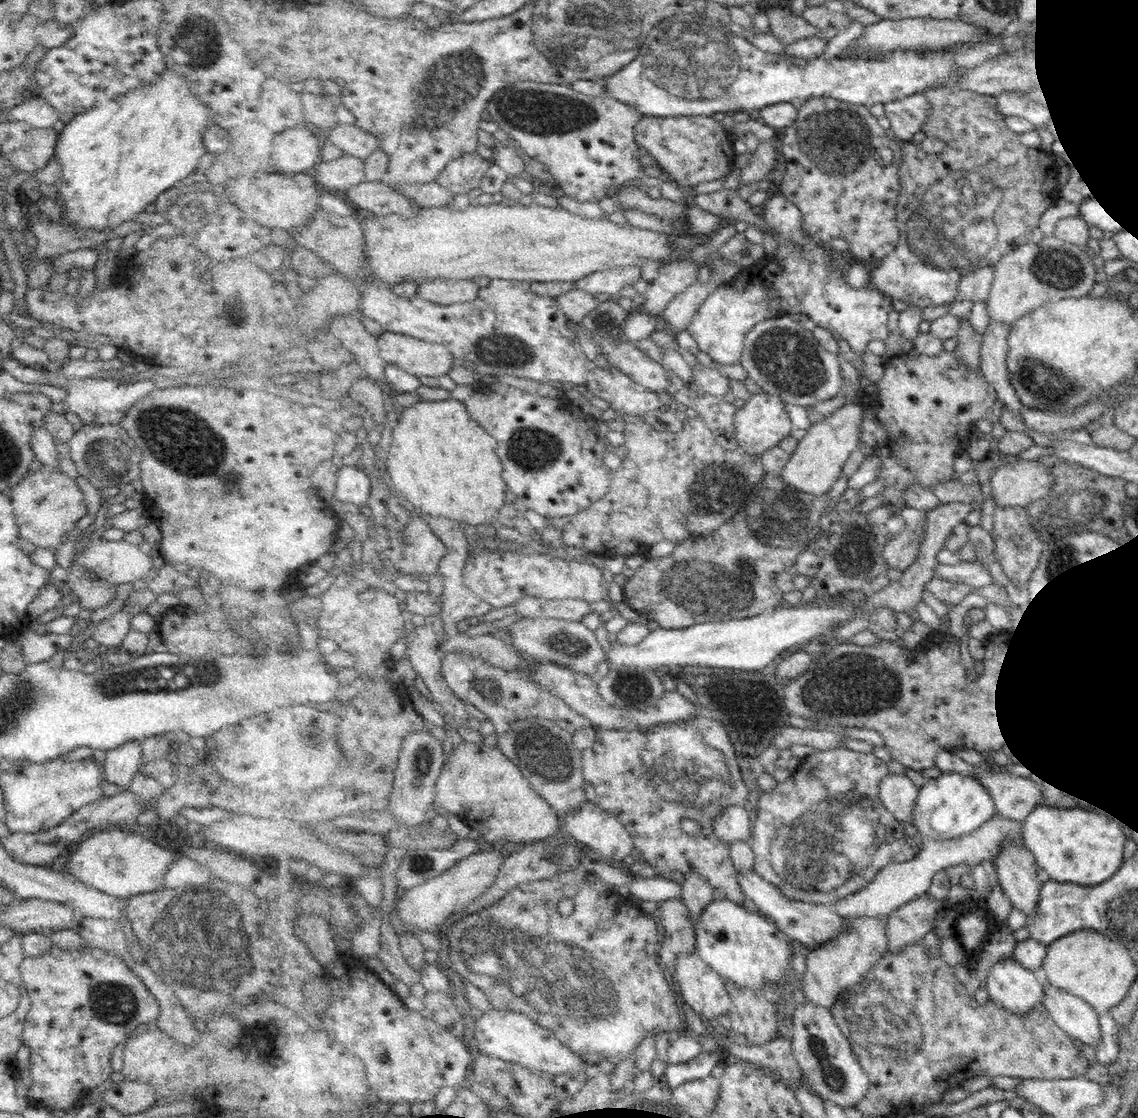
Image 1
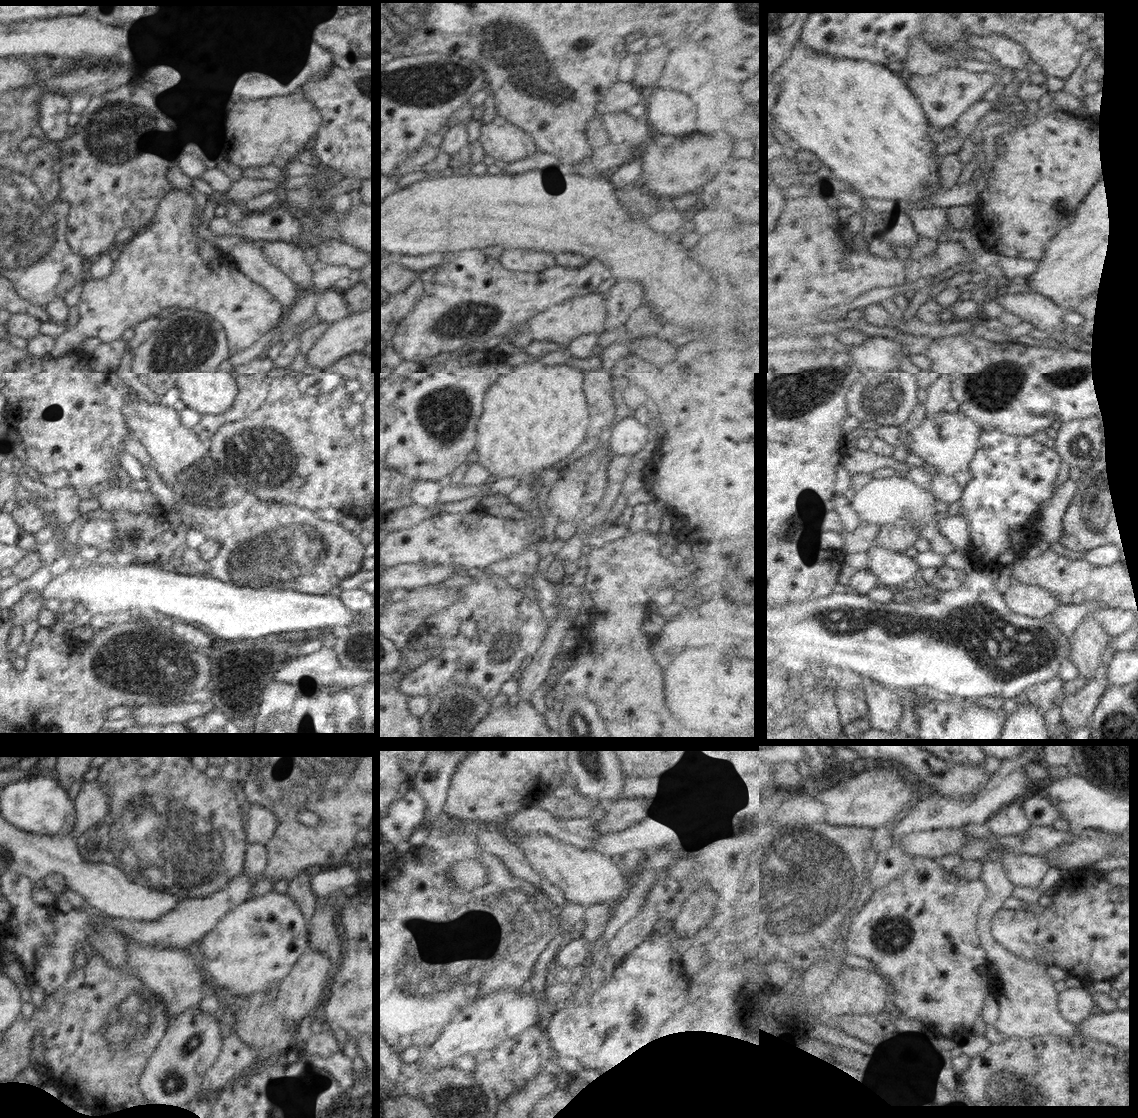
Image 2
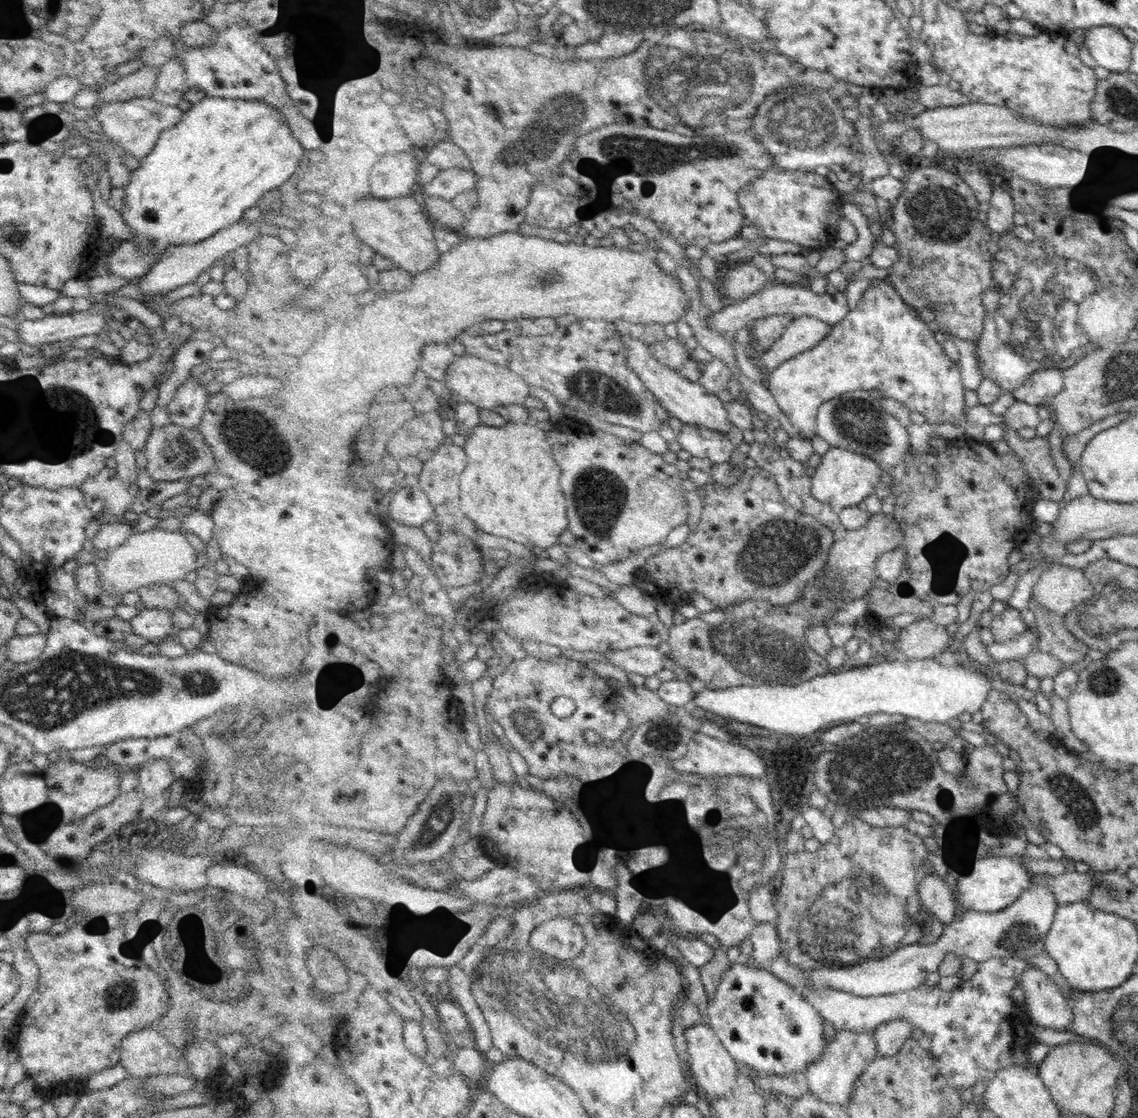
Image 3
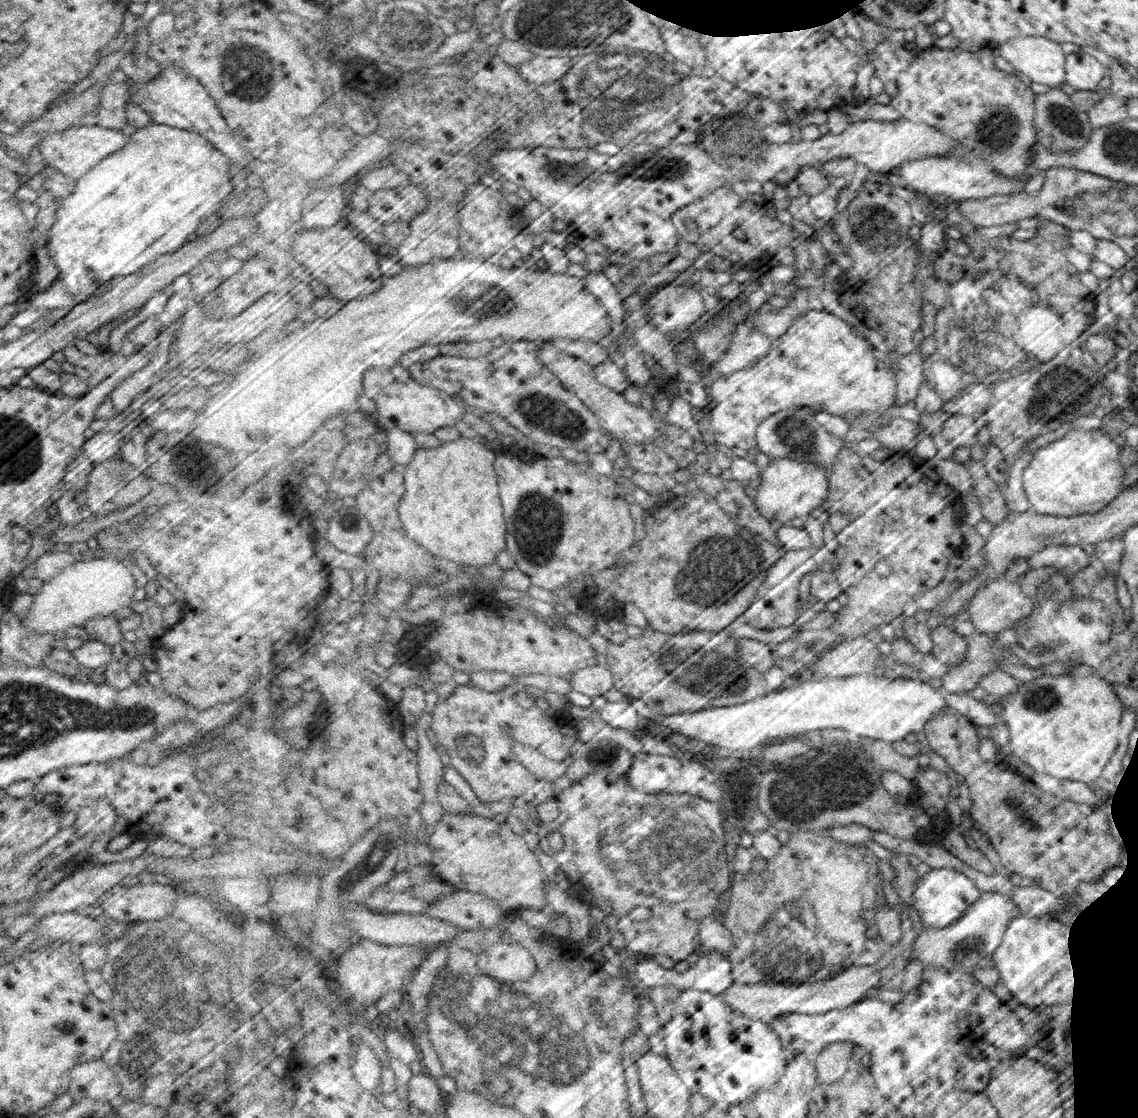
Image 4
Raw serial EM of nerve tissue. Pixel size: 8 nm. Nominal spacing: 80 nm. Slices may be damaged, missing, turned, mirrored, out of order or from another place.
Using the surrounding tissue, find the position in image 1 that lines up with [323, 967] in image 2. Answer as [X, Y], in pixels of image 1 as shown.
[683, 978]

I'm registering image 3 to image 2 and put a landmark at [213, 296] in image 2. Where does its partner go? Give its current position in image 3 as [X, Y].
[835, 376]

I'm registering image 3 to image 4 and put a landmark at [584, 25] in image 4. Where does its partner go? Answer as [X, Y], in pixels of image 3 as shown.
[651, 3]

